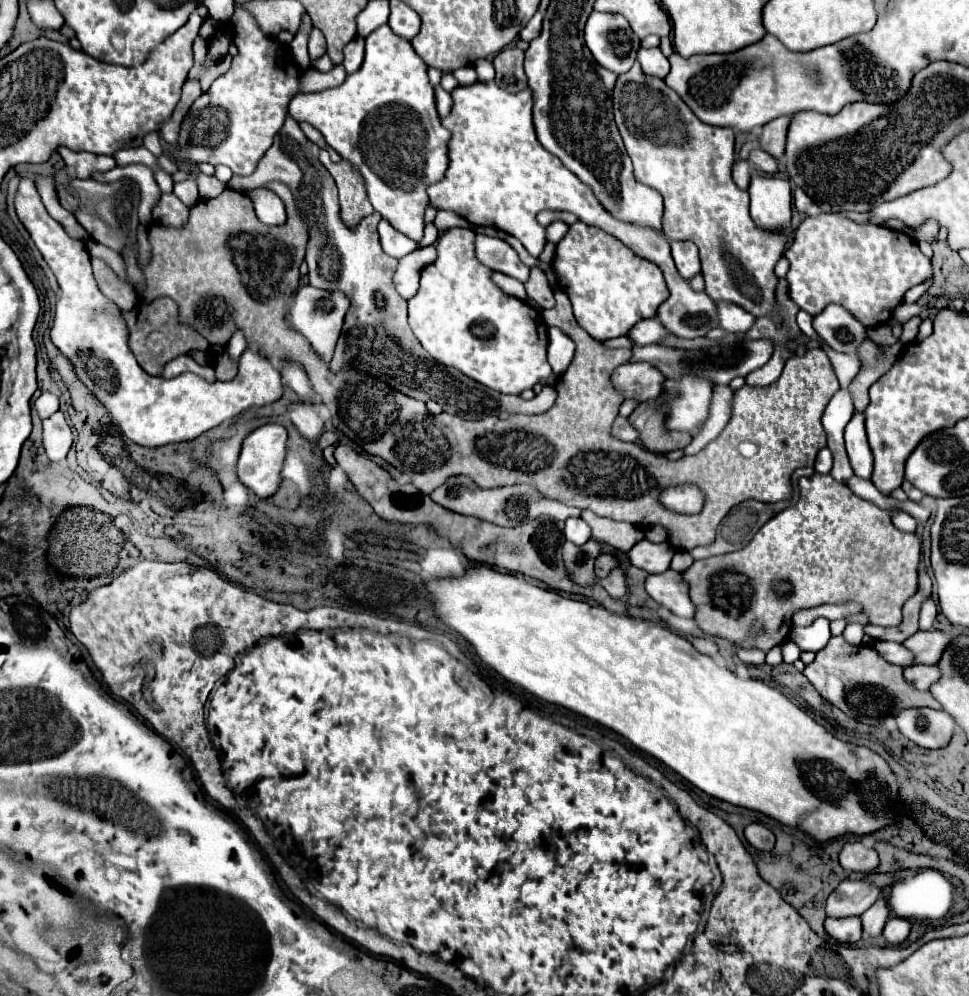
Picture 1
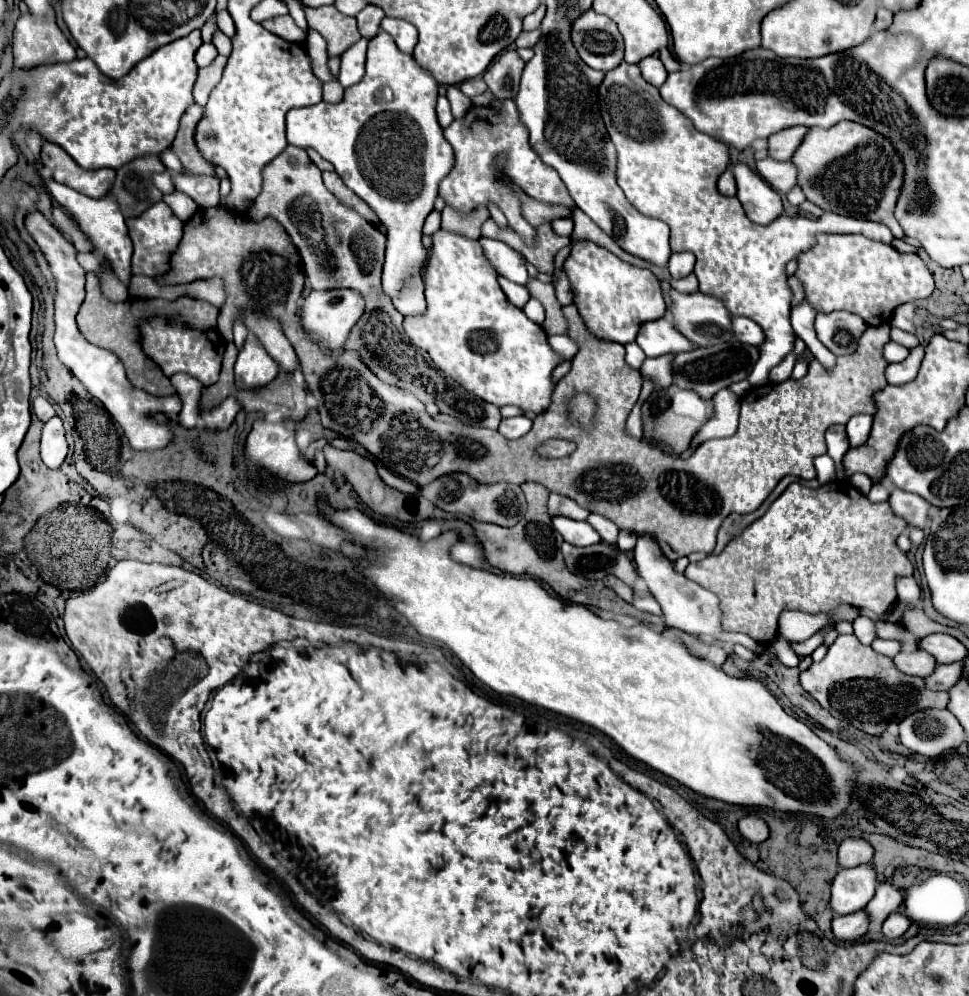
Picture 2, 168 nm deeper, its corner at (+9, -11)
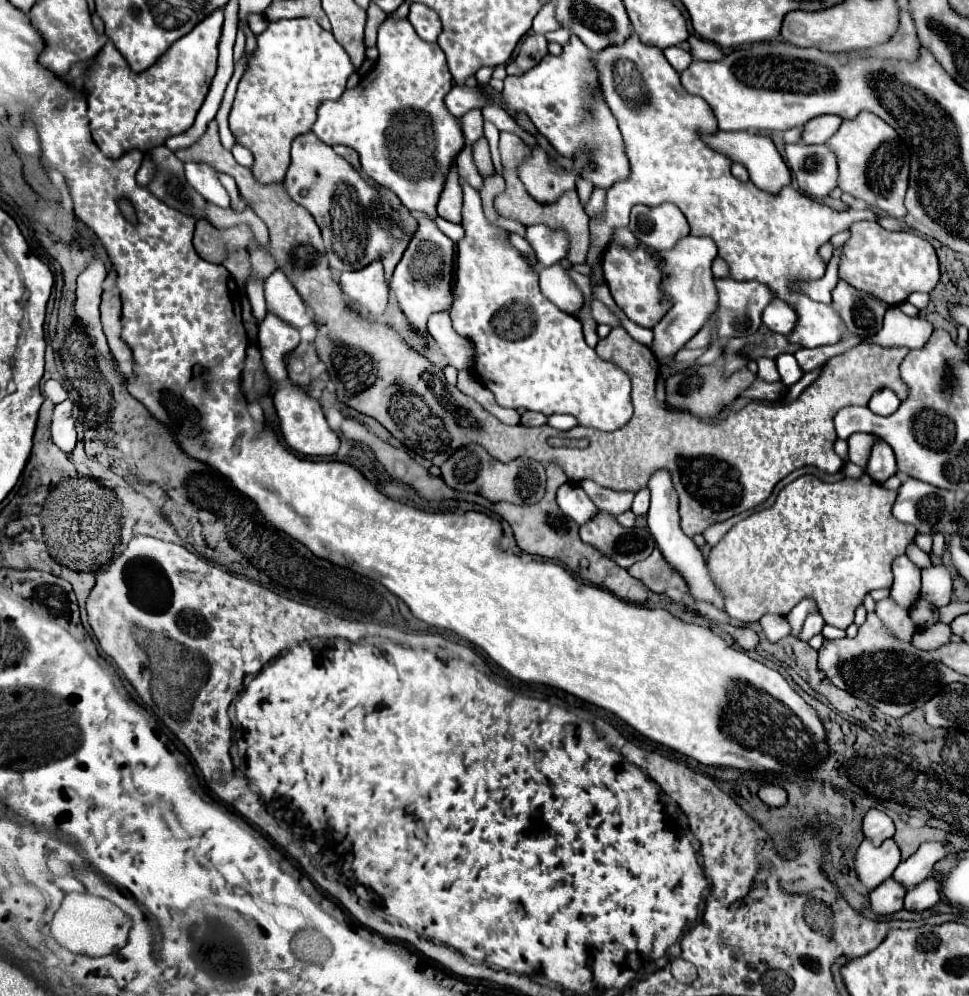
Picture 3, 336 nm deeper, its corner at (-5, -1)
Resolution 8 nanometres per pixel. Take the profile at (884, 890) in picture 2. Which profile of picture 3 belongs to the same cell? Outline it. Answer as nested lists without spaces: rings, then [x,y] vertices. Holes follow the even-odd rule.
[[[925,841],[907,861],[899,863],[893,877],[899,879],[899,883],[903,883],[907,889],[915,887],[917,883],[921,883],[923,879],[927,879],[931,875],[935,863],[941,861],[943,857],[947,857],[947,853],[949,853],[947,843]]]

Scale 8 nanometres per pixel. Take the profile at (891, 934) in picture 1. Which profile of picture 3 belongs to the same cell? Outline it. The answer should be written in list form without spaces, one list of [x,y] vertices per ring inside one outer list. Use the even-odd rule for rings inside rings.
[[[927,877],[923,883],[911,887],[905,895],[905,909],[925,911],[933,907],[941,899],[941,881],[935,877]]]

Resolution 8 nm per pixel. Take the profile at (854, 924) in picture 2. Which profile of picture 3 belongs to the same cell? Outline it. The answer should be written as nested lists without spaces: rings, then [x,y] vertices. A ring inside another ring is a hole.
[[[889,877],[879,887],[873,889],[873,893],[871,893],[871,907],[879,915],[895,913],[895,911],[903,909],[905,893],[907,893],[907,889],[899,881]]]

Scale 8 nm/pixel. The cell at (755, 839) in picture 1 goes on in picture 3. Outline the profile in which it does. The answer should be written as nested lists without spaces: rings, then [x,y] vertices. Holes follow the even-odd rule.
[[[763,783],[759,787],[759,797],[769,807],[783,807],[787,803],[785,789],[781,785],[775,785],[775,783]]]

